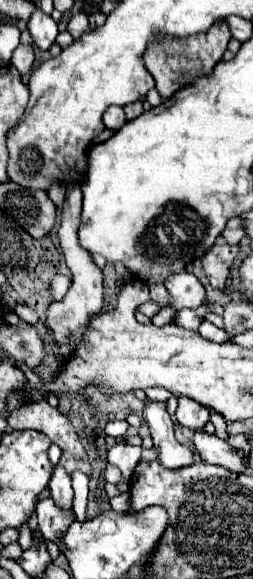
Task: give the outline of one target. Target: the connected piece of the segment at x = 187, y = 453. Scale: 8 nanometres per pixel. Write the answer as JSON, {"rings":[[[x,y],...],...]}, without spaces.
{"rings":[[[146,400],[142,416],[150,428],[150,434],[154,438],[154,448],[158,450],[158,460],[162,462],[162,466],[176,470],[182,466],[190,466],[194,462],[194,458],[192,458],[194,452],[190,448],[182,446],[174,438],[174,424],[172,424],[170,414],[166,412],[164,402]]]}

